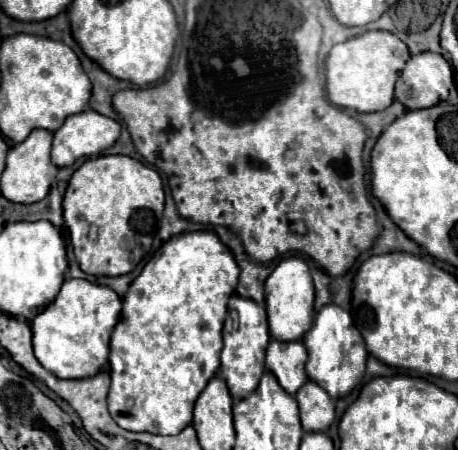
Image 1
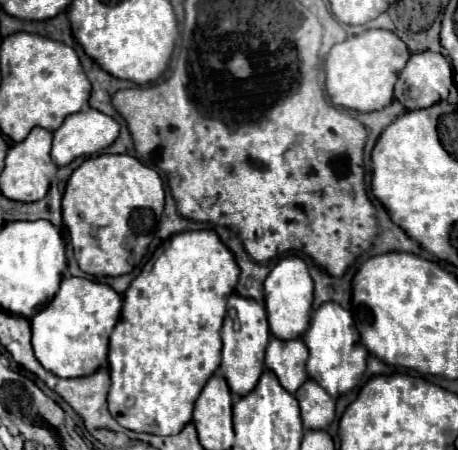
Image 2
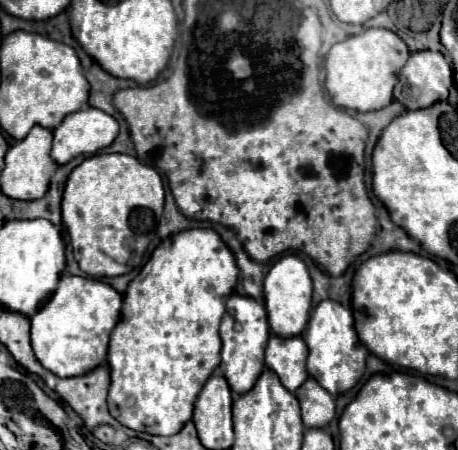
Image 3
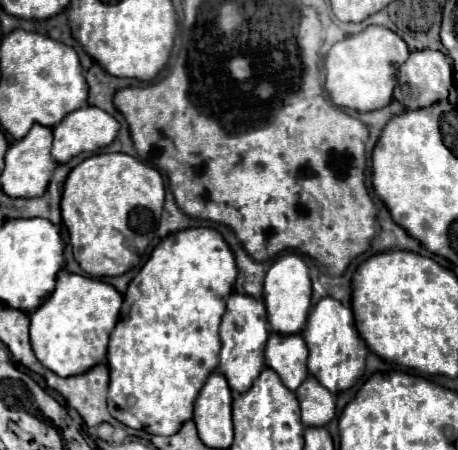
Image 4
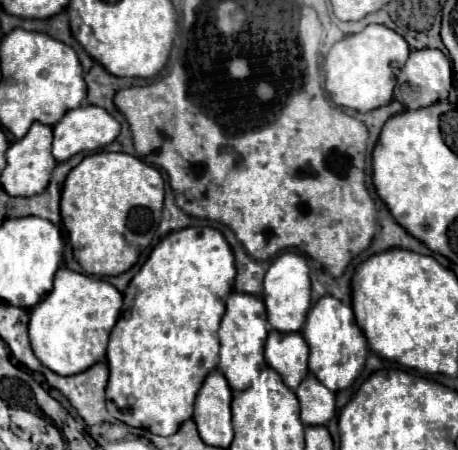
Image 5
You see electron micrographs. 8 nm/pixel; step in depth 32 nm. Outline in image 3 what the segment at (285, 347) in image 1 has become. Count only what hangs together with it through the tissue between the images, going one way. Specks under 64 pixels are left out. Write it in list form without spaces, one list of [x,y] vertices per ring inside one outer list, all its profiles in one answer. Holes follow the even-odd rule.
[[[272,334],[268,340],[268,348],[265,349],[265,365],[272,368],[280,382],[294,392],[306,378],[306,356],[308,346],[300,336],[282,338]]]

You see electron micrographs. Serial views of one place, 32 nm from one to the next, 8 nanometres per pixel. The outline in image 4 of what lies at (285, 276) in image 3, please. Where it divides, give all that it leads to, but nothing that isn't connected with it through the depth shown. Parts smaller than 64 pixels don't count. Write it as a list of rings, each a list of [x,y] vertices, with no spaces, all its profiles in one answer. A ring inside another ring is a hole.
[[[282,254],[270,266],[264,278],[264,304],[268,310],[268,322],[274,332],[302,332],[304,320],[310,312],[312,298],[312,284],[308,266],[302,256],[298,254]]]

